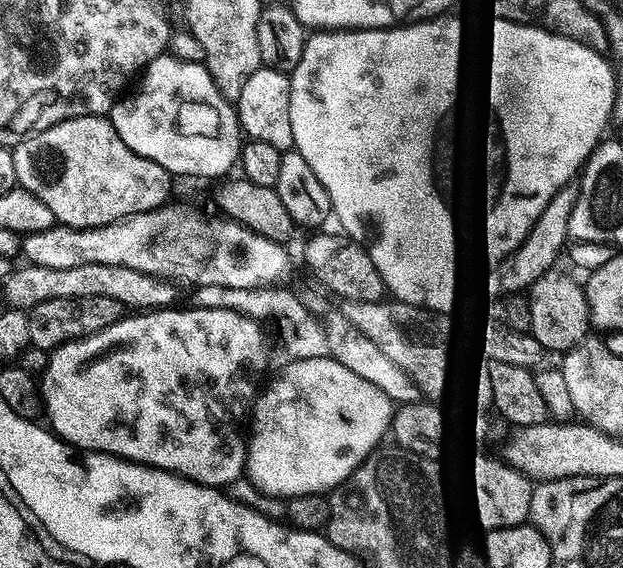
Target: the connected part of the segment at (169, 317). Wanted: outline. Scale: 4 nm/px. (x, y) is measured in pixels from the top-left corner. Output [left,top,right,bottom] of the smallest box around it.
[40,306,270,488]

